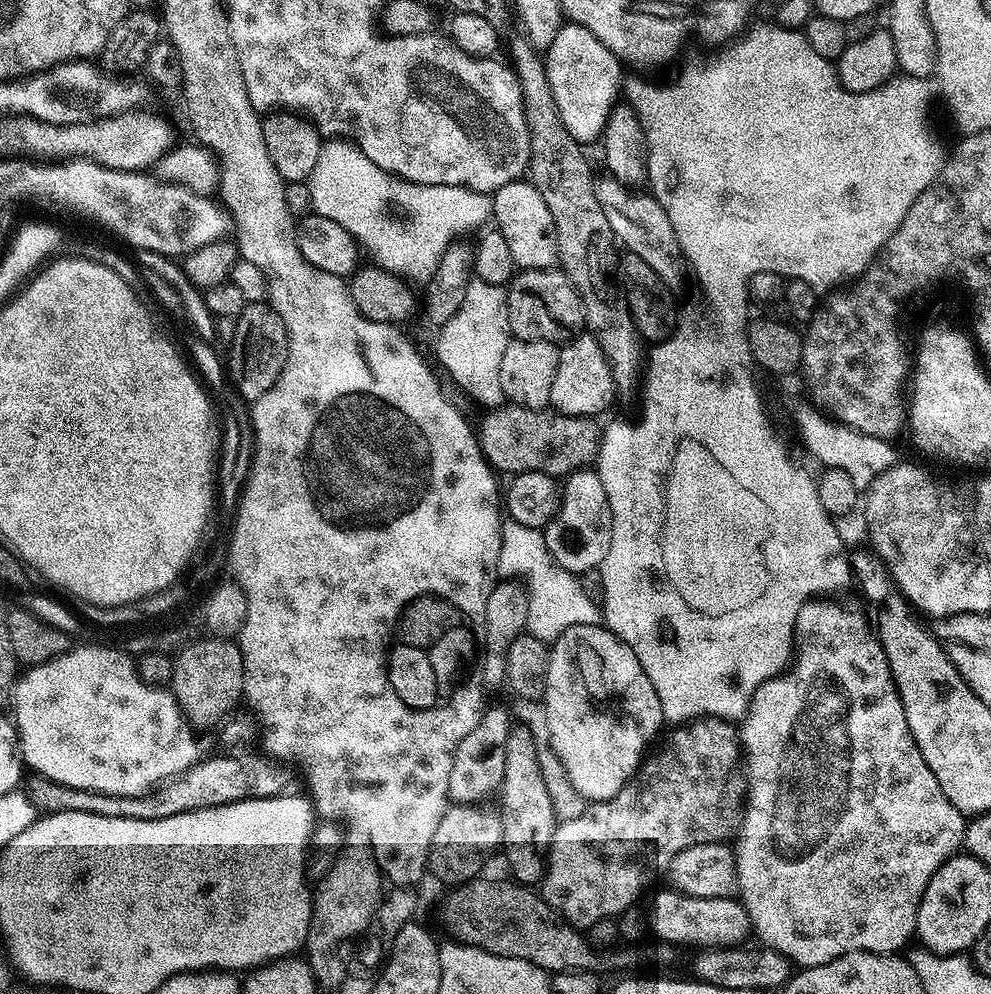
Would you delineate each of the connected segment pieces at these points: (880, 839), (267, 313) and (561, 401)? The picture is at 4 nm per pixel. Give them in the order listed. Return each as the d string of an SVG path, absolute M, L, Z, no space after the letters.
M813 598L800 608L800 613L796 619L796 630L794 633L794 659L790 667L781 672L773 680L766 681L756 688L756 693L752 696L752 701L748 704L748 710L742 717L742 723L738 728L738 739L742 745L742 770L744 766L744 776L748 779L748 805L744 808L744 821L740 824L740 837L734 843L734 857L736 860L736 887L739 899L744 905L748 915L748 923L754 936L757 936L759 943L765 948L772 948L776 952L781 952L788 957L793 965L800 968L813 968L819 964L830 962L838 958L844 952L879 952L881 954L896 954L901 951L900 947L916 936L916 919L918 918L918 906L922 902L922 894L926 886L930 886L930 878L938 869L961 851L964 842L964 830L966 827L965 813L959 812L953 804L942 794L942 786L938 786L938 778L934 778L930 766L926 766L926 758L922 758L922 750L914 742L914 734L910 734L910 726L906 722L906 710L902 706L900 691L896 689L896 683L892 677L892 671L888 665L888 659L884 653L884 645L879 639L874 638L873 629L870 627L870 620L860 612L851 612L844 604L835 604L832 598Z
M245 303L242 314L234 321L236 329L232 332L232 349L226 356L226 368L232 371L232 380L240 391L240 396L247 402L254 402L274 386L282 374L288 357L288 335L280 315L267 303Z
M591 334L577 335L560 348L558 370L554 374L554 386L550 386L550 398L552 399L551 407L563 416L587 416L589 418L599 417L599 412L606 411L615 400L618 400L608 359L602 354L602 346L598 346L598 342Z

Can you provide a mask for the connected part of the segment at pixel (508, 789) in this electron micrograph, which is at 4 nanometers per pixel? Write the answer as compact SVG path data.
M517 723L506 738L506 774L502 778L502 786L498 793L500 812L498 819L502 822L502 852L508 855L508 868L511 879L525 886L532 886L543 877L548 848L556 833L557 818L554 808L550 806L550 798L546 794L546 785L542 783L542 773L538 766L538 750L541 745L536 736L526 725Z

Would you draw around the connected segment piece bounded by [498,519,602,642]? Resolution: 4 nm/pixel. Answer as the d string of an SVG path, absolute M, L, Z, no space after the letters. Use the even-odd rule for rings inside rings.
M509 519L500 534L499 575L515 578L528 592L527 631L535 639L545 642L557 640L570 626L600 624L601 609L586 598L580 585L579 575L568 572L553 557L545 533L538 528L522 526Z

